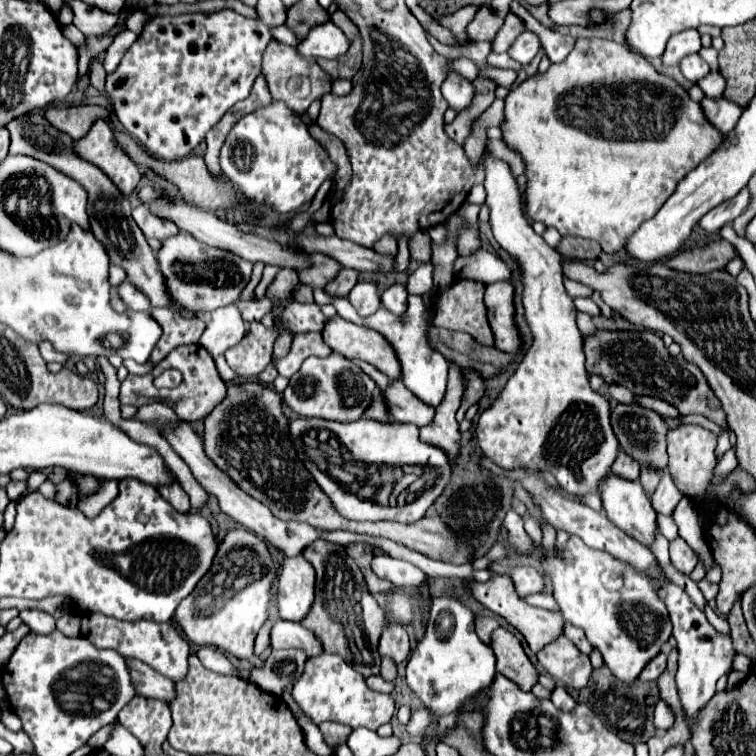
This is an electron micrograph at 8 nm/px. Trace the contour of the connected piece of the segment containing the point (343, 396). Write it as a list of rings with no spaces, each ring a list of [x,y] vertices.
[[[330,353],[330,357],[308,357],[298,373],[290,377],[284,401],[292,411],[302,417],[322,417],[334,421],[356,421],[362,417],[368,401],[372,399],[376,383],[350,359],[340,353]]]

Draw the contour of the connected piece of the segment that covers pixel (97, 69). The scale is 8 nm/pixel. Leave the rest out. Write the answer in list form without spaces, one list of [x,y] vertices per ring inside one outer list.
[[[93,58],[90,62],[90,74],[89,79],[91,85],[93,85],[100,93],[105,96],[110,104],[112,104],[112,100],[108,97],[105,92],[105,79],[107,73],[105,72],[101,63],[98,62],[97,58]]]

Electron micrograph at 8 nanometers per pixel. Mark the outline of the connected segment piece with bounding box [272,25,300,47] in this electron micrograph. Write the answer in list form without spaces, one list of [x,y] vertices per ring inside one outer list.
[[[280,25],[280,27],[276,27],[274,31],[272,31],[272,35],[274,35],[274,39],[278,39],[278,41],[282,41],[282,43],[286,43],[286,45],[292,45],[292,47],[296,47],[300,41],[288,31],[288,27],[286,25]]]

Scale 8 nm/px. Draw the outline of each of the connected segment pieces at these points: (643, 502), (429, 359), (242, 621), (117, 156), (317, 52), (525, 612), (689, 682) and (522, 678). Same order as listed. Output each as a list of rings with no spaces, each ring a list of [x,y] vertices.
[[[610,475],[604,485],[600,487],[600,497],[602,497],[602,505],[604,511],[608,515],[608,519],[612,523],[616,523],[624,533],[628,533],[630,537],[634,537],[638,543],[650,547],[656,541],[656,535],[660,533],[658,529],[658,521],[656,521],[656,511],[648,499],[648,495],[644,493],[640,483],[632,483],[632,481],[624,481],[620,477]]]
[[[314,289],[314,301],[318,305],[322,303],[332,303],[336,307],[336,311],[356,323],[356,325],[362,325],[362,327],[368,327],[368,329],[376,329],[378,333],[382,333],[388,343],[394,347],[394,353],[400,361],[400,367],[402,367],[402,383],[412,391],[416,393],[416,397],[420,397],[424,403],[436,407],[442,397],[444,397],[444,391],[446,391],[446,379],[448,379],[448,361],[444,359],[442,353],[438,353],[432,345],[430,345],[430,337],[428,337],[428,331],[430,331],[430,321],[426,319],[426,303],[420,295],[410,295],[410,303],[408,303],[408,309],[404,311],[402,317],[396,317],[394,313],[390,313],[388,309],[380,309],[376,311],[374,315],[370,317],[360,317],[356,313],[356,309],[350,305],[348,299],[342,299],[342,297],[330,297],[326,295],[322,289]]]
[[[246,529],[228,531],[222,537],[212,569],[200,585],[178,605],[174,621],[198,647],[216,647],[236,657],[252,661],[254,641],[268,619],[270,583],[276,575],[276,561],[268,553],[266,541]]]
[[[98,119],[82,139],[72,143],[72,149],[80,159],[102,169],[122,195],[130,195],[138,187],[140,169],[118,147],[106,121]]]
[[[326,21],[322,25],[312,27],[296,51],[302,57],[338,59],[348,51],[348,47],[350,47],[350,41],[346,39],[346,35],[332,21]]]
[[[506,575],[490,577],[486,583],[470,581],[468,587],[470,587],[470,593],[472,593],[472,597],[476,601],[480,601],[484,607],[488,607],[490,611],[494,611],[496,615],[504,617],[512,627],[516,627],[524,635],[524,639],[528,641],[528,645],[530,645],[530,649],[534,653],[540,651],[548,641],[556,639],[560,635],[560,631],[562,631],[562,615],[554,613],[554,611],[548,611],[548,609],[532,607],[526,601],[522,601],[520,597],[516,597],[516,589],[512,585],[512,579],[506,577]]]
[[[662,583],[658,587],[658,597],[664,601],[670,621],[672,621],[672,635],[678,643],[680,659],[678,659],[678,673],[676,673],[676,685],[680,691],[680,703],[688,713],[688,719],[696,715],[700,707],[704,707],[706,701],[712,699],[716,693],[716,681],[732,671],[732,661],[736,657],[736,649],[730,635],[718,633],[706,615],[694,605],[690,595],[680,589],[674,583]]]
[[[498,627],[492,633],[492,649],[496,655],[498,673],[516,681],[524,691],[530,691],[538,683],[538,671],[526,657],[514,633],[506,631],[504,627]]]

